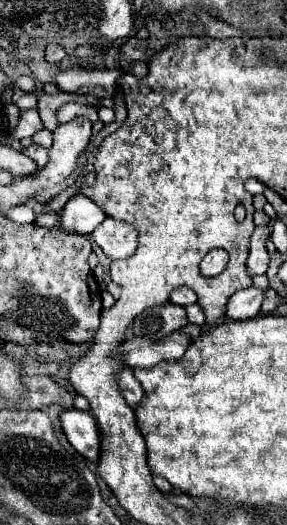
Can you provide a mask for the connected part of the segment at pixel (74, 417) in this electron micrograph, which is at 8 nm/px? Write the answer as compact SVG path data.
M64 410L60 414L62 430L68 438L68 442L80 452L84 458L98 462L100 460L100 446L102 446L102 434L98 430L98 422L90 412L78 412L78 410Z

